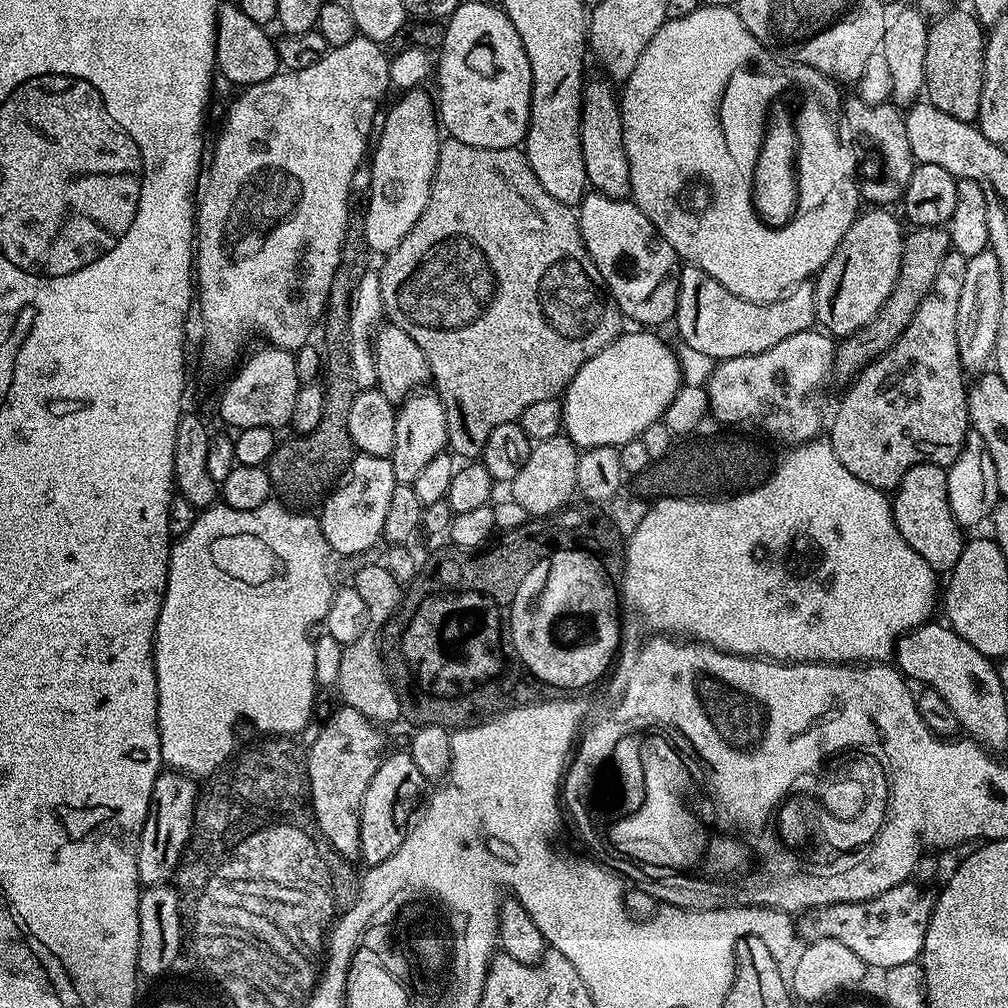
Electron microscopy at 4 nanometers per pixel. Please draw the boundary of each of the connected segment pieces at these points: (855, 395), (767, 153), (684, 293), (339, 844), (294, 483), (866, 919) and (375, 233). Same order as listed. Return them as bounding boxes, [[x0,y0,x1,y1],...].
[[830,250,970,490],[752,104,798,228],[675,263,816,362],[306,707,386,862],[267,380,358,508],[798,882,933,968],[362,87,442,253]]

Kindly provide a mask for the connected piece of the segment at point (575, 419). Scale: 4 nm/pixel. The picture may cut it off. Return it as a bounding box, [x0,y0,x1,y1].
[562,331,682,449]

